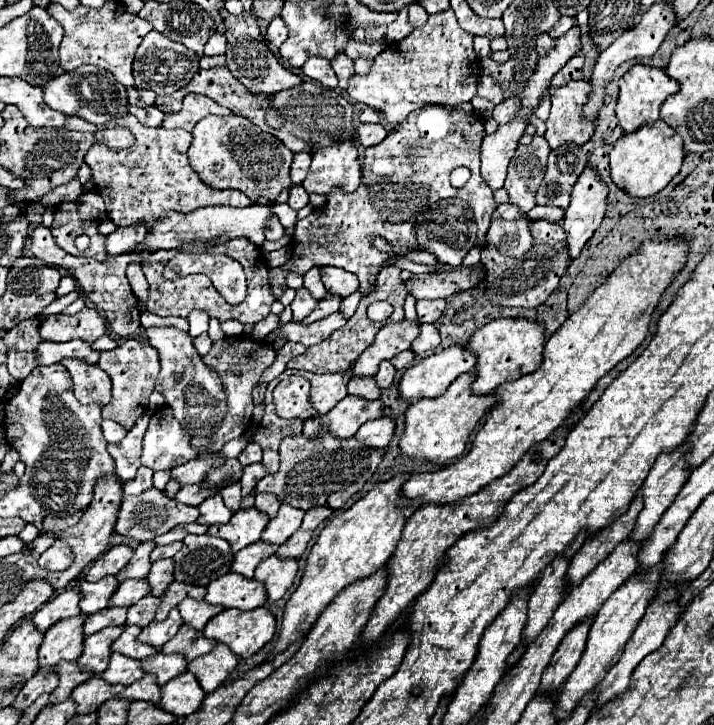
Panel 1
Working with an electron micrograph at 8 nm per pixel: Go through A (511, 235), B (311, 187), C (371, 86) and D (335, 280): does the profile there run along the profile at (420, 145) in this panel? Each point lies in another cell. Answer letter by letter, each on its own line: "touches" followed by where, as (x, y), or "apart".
A: touches (487, 234)
B: touches (359, 180)
C: touches (422, 107)
D: touches (344, 270)

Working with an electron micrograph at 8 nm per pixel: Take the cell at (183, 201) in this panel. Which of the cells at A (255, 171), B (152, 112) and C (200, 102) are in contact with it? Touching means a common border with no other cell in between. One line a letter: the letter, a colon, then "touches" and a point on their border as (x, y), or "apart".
A: touches (207, 183)
B: touches (142, 123)
C: touches (175, 128)

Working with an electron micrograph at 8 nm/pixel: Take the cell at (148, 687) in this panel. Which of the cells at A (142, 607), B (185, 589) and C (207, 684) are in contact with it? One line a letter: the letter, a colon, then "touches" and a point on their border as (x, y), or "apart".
A: apart
B: apart
C: apart

